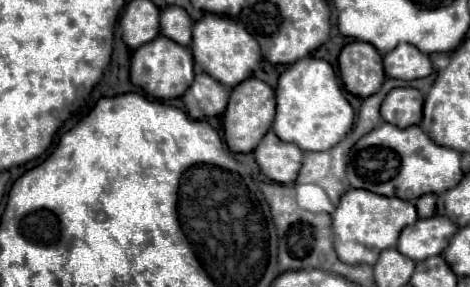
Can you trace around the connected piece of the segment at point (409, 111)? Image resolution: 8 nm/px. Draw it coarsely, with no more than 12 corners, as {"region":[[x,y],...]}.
{"region":[[413,87],[387,93],[381,117],[395,127],[421,121],[423,95]]}

